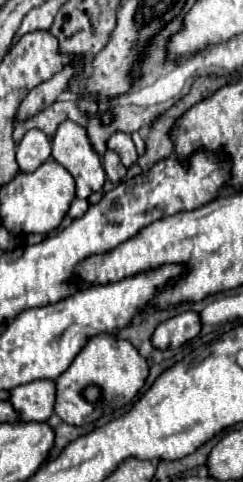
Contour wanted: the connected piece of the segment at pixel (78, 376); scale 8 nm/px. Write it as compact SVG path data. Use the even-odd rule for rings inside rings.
M98 334L86 342L80 354L74 358L70 368L56 380L56 406L54 412L66 422L74 426L90 424L102 418L106 412L114 412L140 392L148 378L148 360L138 354L138 350L126 342L118 340L110 334ZM96 386L96 404L88 398L88 388Z

